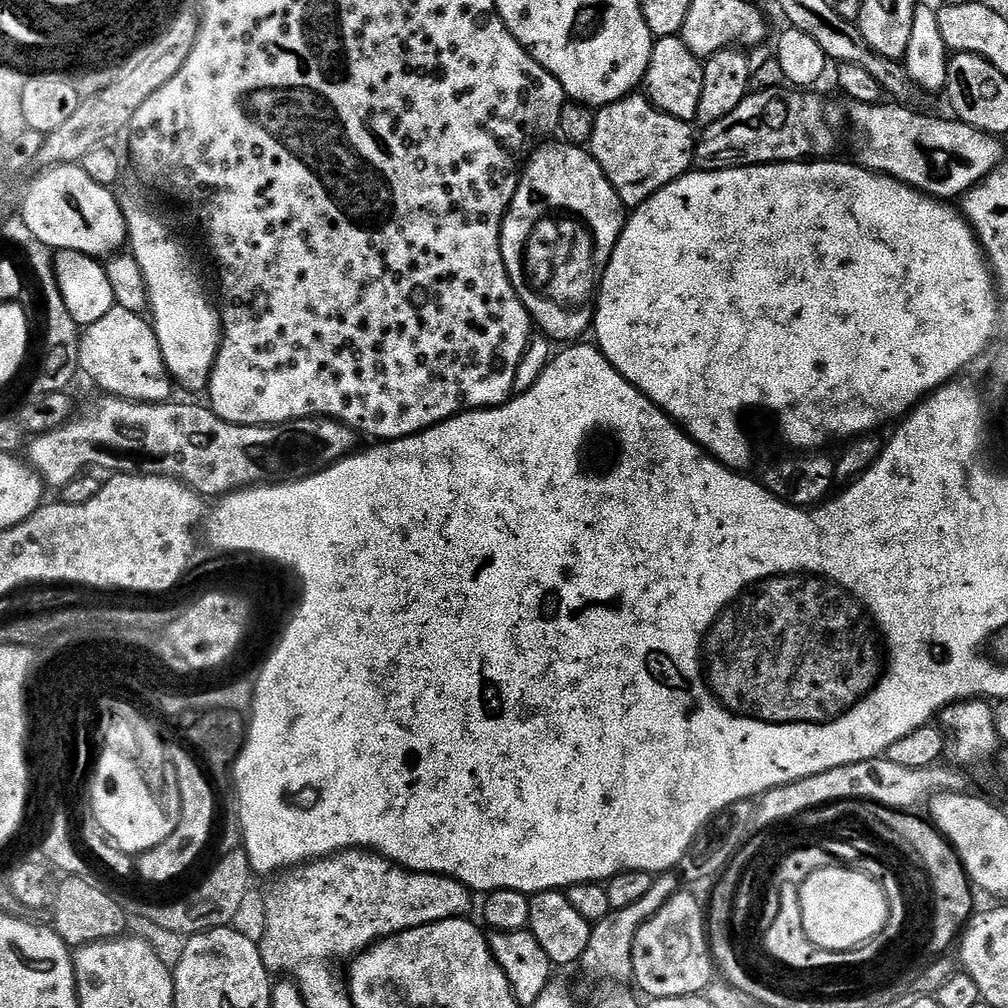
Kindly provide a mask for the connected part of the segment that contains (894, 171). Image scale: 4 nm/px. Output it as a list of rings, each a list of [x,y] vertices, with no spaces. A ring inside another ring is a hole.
[[[852,102],[847,106],[849,107],[848,120],[852,123],[852,140],[856,143],[857,150],[860,151],[860,157],[858,157],[859,163],[871,171],[879,172],[882,176],[889,176],[898,182],[908,184],[912,188],[918,189],[919,192],[924,192],[927,196],[935,196],[937,200],[948,202],[953,199],[951,196],[956,196],[955,198],[963,197],[965,192],[971,190],[978,181],[988,177],[1005,159],[1004,148],[1000,145],[1003,143],[1001,143],[997,137],[990,136],[986,132],[980,132],[974,126],[962,123],[961,120],[955,118],[939,120],[936,116],[923,116],[920,112],[911,112],[913,110],[911,107],[905,106],[899,102],[881,102],[879,104],[858,104]]]

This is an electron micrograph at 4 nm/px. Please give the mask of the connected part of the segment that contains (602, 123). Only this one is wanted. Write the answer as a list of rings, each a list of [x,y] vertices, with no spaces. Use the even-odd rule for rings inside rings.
[[[643,94],[624,96],[618,102],[607,104],[596,112],[590,151],[598,166],[602,166],[621,202],[635,210],[639,204],[645,204],[658,190],[662,190],[693,167],[698,136],[695,131],[692,133],[692,127],[689,121],[679,120],[657,110]]]

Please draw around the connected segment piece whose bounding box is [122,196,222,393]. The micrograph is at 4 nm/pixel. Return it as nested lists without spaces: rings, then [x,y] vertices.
[[[136,196],[123,197],[124,221],[128,227],[127,247],[132,257],[142,266],[142,278],[146,278],[148,312],[158,346],[162,350],[168,375],[188,392],[203,393],[220,349],[220,313],[208,301],[200,268],[188,248],[164,225],[160,216],[144,212],[148,204]]]

